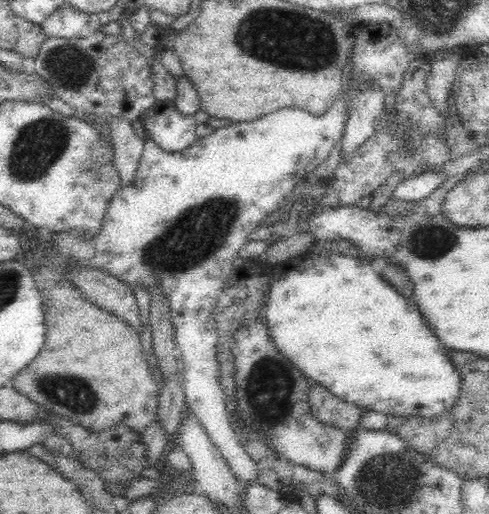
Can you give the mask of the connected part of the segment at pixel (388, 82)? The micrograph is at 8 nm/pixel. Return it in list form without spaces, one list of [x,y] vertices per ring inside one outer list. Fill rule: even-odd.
[[[360,23],[354,27],[355,45],[350,58],[351,75],[345,81],[347,87],[344,94],[324,114],[316,116],[307,110],[286,107],[250,122],[232,122],[215,128],[208,136],[198,136],[181,152],[167,152],[152,139],[144,139],[143,154],[132,182],[123,184],[108,201],[104,220],[94,236],[84,236],[77,232],[46,233],[39,240],[38,246],[28,249],[31,254],[40,254],[45,258],[46,267],[60,269],[64,276],[67,276],[70,269],[104,269],[118,281],[130,285],[132,293],[138,287],[145,289],[150,303],[156,297],[168,301],[168,321],[172,323],[172,339],[182,370],[185,404],[200,419],[204,431],[222,453],[242,491],[262,484],[259,482],[261,478],[255,462],[243,447],[240,434],[234,429],[226,406],[224,387],[220,385],[215,304],[219,296],[228,290],[228,280],[232,272],[237,270],[233,262],[239,256],[239,250],[250,242],[250,234],[265,224],[267,214],[290,200],[298,183],[304,181],[307,174],[326,160],[340,143],[355,96],[363,91],[363,86],[366,83],[376,83],[384,96],[397,94],[401,89],[408,65],[418,56],[407,49],[397,32],[398,25],[390,23]]]

